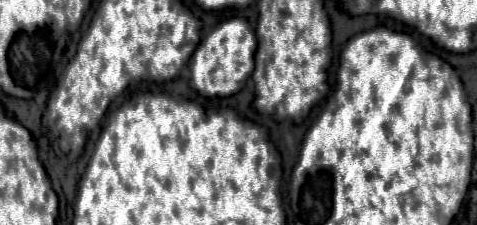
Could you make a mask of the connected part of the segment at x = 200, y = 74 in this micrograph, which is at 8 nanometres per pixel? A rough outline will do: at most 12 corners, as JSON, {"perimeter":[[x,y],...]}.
{"perimeter":[[231,18],[197,46],[189,86],[237,94],[253,72],[255,32]]}

